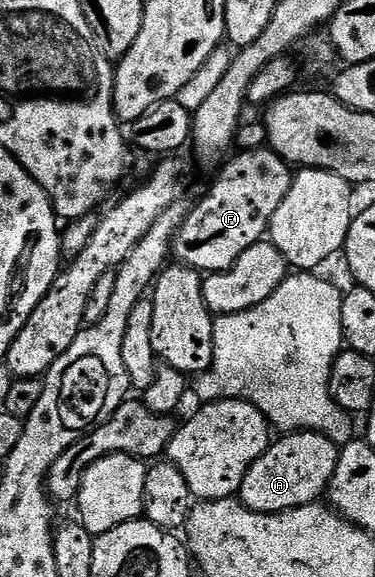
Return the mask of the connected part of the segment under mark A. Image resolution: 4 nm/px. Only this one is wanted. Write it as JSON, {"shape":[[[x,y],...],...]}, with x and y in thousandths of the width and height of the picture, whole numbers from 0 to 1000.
{"shape":[[[781,744],[752,754],[760,756],[741,768],[739,763],[720,766],[701,792],[691,792],[691,799],[659,813],[659,827],[648,827],[637,867],[680,889],[741,893],[749,886],[848,870],[893,827],[909,785],[891,763],[851,744]]]}

